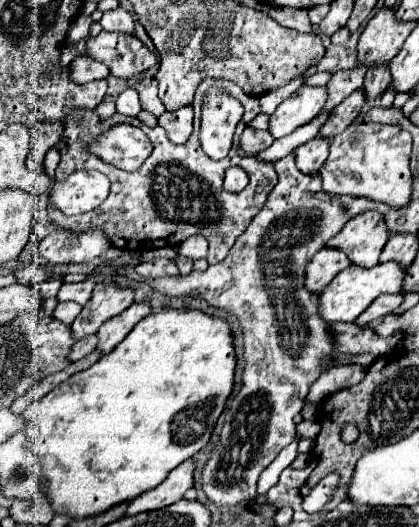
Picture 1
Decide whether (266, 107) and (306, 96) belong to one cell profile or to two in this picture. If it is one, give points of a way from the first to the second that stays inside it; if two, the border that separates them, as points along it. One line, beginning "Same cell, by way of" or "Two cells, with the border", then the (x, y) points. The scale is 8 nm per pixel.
Two cells, with the border (269, 116), (275, 112), (275, 109), (285, 99), (296, 94), (299, 87), (302, 87), (304, 84)

